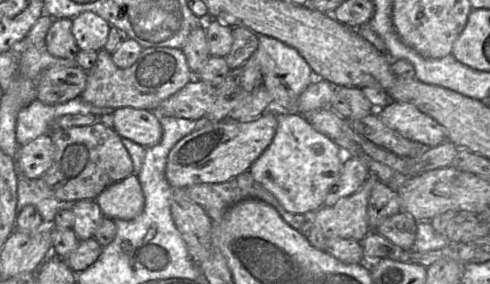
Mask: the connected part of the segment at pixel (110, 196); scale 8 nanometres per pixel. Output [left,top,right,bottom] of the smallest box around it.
[96,175,145,220]

